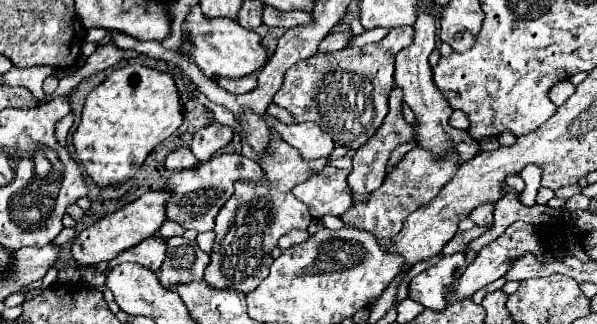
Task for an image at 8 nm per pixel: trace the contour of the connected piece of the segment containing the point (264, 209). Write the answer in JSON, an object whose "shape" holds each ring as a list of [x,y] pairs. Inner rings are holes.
{"shape":[[[271,131],[271,151],[261,163],[271,183],[237,183],[235,193],[225,203],[225,207],[221,207],[215,219],[215,241],[213,251],[209,253],[211,263],[205,271],[205,281],[209,283],[209,287],[251,293],[267,277],[273,263],[271,249],[277,245],[279,237],[289,233],[291,229],[307,229],[307,225],[311,223],[307,205],[293,197],[291,189],[297,183],[307,181],[313,173],[321,171],[327,163],[329,159],[303,159],[299,151],[283,143],[283,139],[279,139],[279,135]]]}

